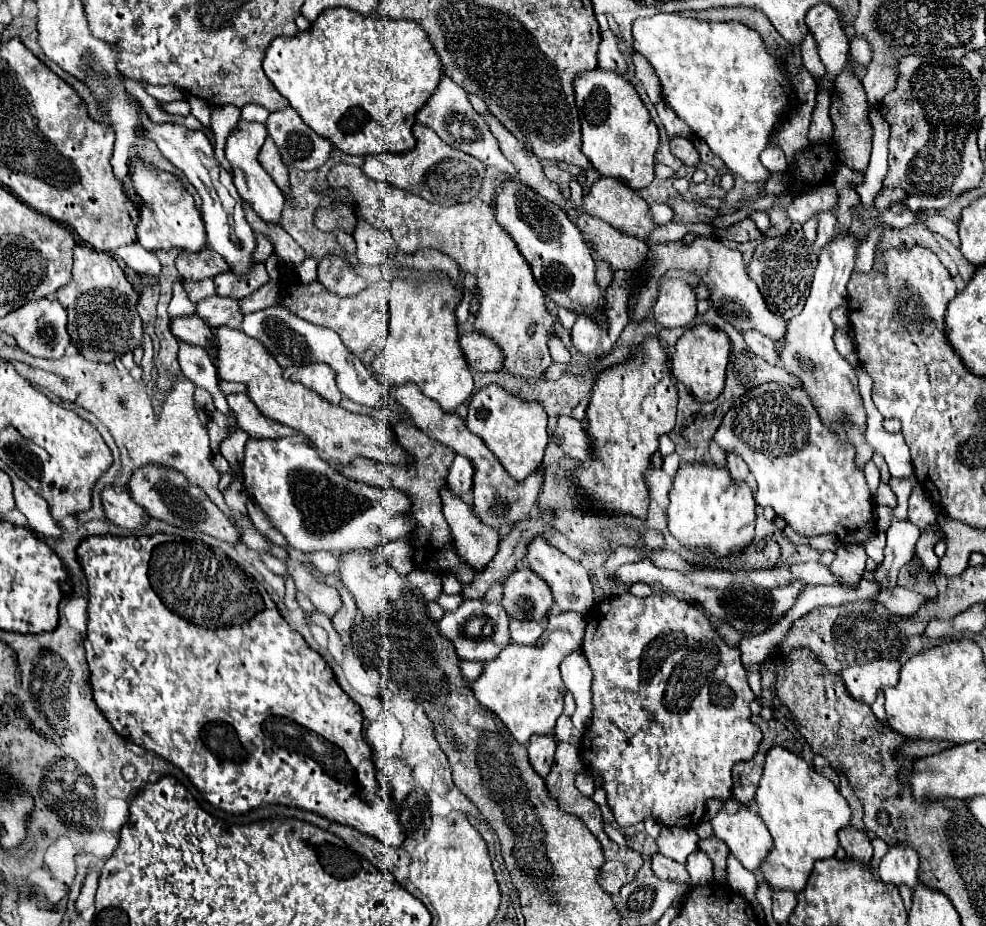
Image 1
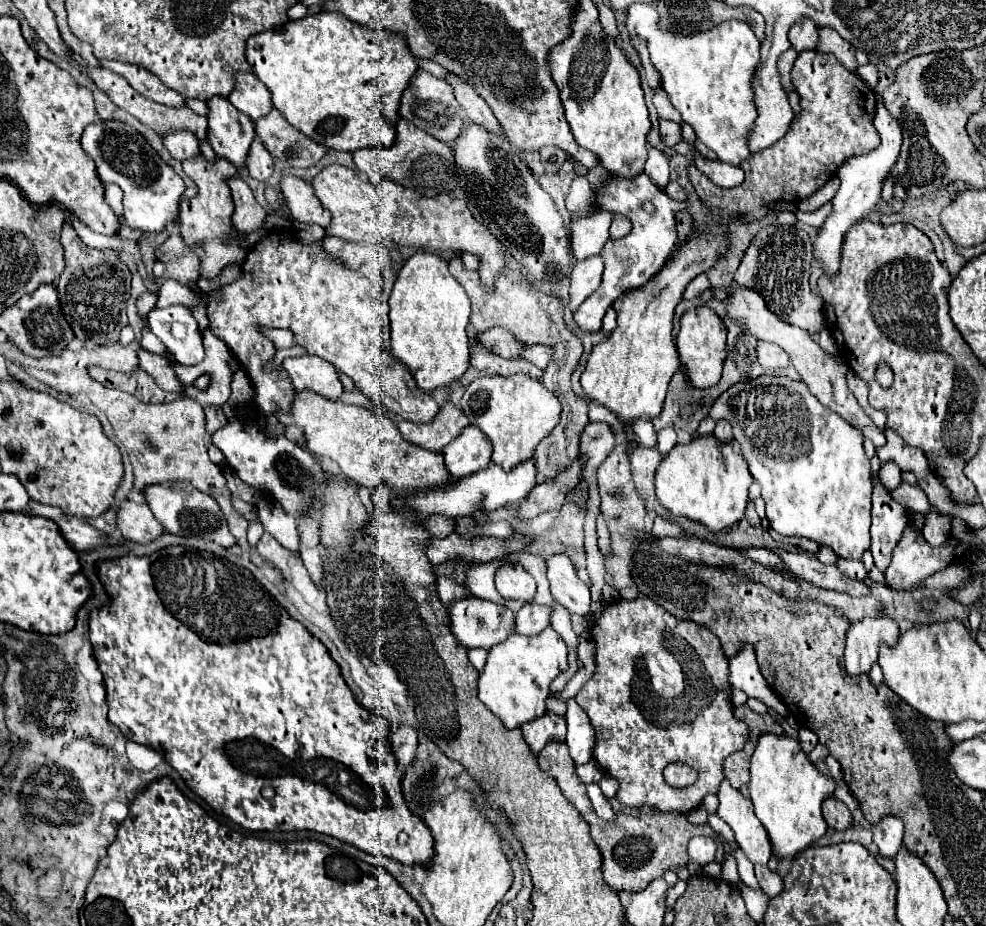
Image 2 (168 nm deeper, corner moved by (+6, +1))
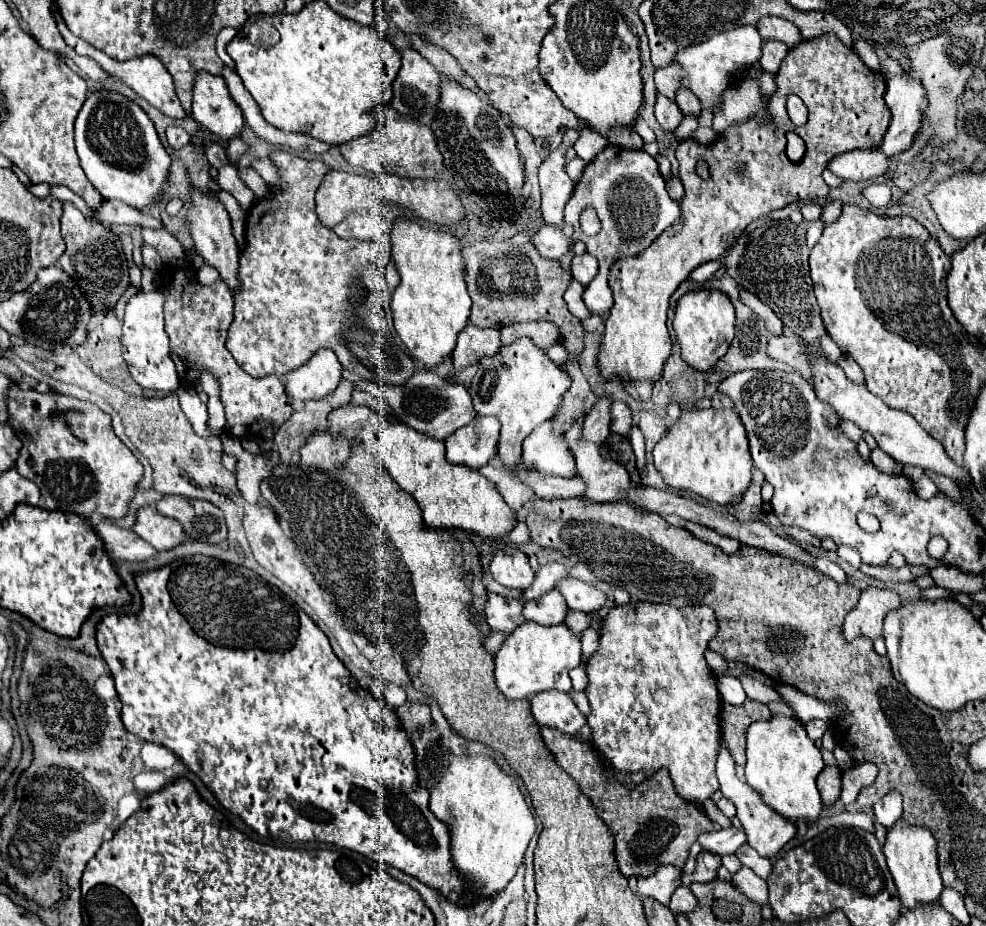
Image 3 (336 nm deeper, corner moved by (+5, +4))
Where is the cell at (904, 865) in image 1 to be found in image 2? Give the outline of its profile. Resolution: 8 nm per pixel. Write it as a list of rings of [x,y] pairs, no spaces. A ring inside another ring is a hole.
[[[885,816],[877,826],[873,826],[873,842],[879,848],[879,856],[895,858],[903,846],[903,822],[895,816]]]

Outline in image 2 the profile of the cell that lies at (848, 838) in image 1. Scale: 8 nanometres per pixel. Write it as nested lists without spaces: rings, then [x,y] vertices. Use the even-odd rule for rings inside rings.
[[[829,798],[825,800],[823,804],[823,814],[825,814],[825,822],[837,830],[837,832],[843,832],[847,828],[853,826],[853,818],[851,818],[851,812],[847,810],[845,804],[837,802],[835,798]]]

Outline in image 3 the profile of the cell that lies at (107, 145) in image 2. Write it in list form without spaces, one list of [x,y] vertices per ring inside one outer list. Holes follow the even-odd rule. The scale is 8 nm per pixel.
[[[114,91],[88,93],[74,125],[76,151],[90,183],[104,199],[120,199],[144,209],[162,193],[170,169],[170,157],[162,147],[150,117],[128,97]]]

